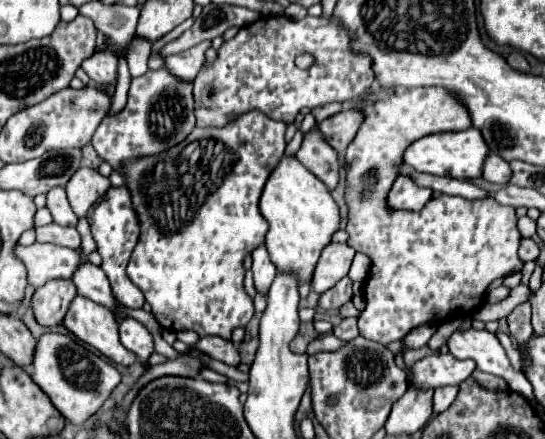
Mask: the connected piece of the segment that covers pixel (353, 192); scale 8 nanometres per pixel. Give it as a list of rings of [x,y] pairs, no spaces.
[[[411,88],[409,92],[395,92],[387,100],[373,104],[367,110],[367,116],[345,150],[345,158],[349,162],[347,168],[347,206],[349,206],[349,244],[371,258],[371,270],[365,282],[365,302],[367,308],[359,314],[359,334],[389,344],[393,340],[403,340],[413,328],[421,324],[439,324],[453,318],[463,318],[475,314],[485,302],[485,290],[493,280],[505,278],[523,268],[523,260],[519,258],[519,242],[521,234],[517,230],[515,210],[503,204],[497,204],[491,196],[485,200],[467,200],[461,196],[435,196],[431,198],[423,210],[407,212],[407,210],[391,210],[385,208],[387,192],[393,186],[397,174],[395,164],[401,164],[401,156],[409,144],[415,140],[447,130],[467,130],[471,126],[469,112],[465,112],[465,104],[457,100],[445,88]]]

